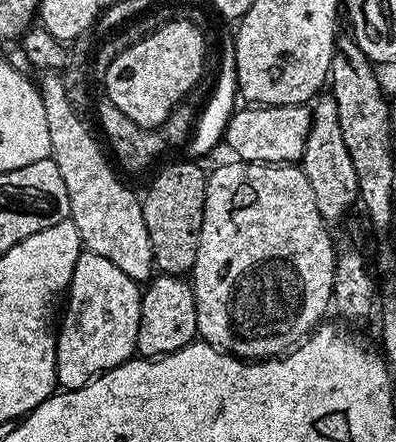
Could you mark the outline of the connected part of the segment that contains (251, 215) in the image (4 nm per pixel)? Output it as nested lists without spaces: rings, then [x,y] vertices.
[[[230,161],[224,167],[206,176],[204,219],[201,221],[199,244],[197,245],[195,266],[189,272],[191,292],[195,294],[195,309],[197,315],[197,335],[202,342],[210,347],[234,355],[244,361],[262,361],[278,359],[294,351],[311,332],[324,322],[323,315],[332,306],[333,285],[335,284],[335,256],[337,247],[331,244],[331,235],[325,226],[321,213],[317,209],[317,201],[313,201],[313,189],[309,189],[309,181],[305,177],[302,166],[276,165],[273,163],[245,163]]]

